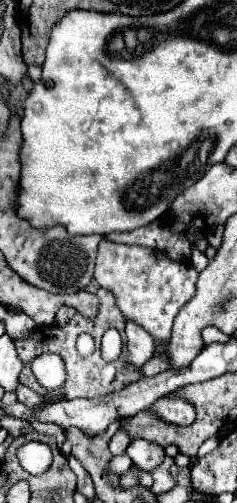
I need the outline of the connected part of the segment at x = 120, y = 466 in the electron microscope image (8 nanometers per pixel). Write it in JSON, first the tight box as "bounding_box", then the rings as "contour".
{"bounding_box":[107,453,133,475],"contour":[[[123,453],[123,455],[113,457],[113,459],[111,459],[111,465],[107,465],[107,467],[109,467],[113,473],[123,475],[123,473],[127,473],[127,471],[131,469],[131,465],[133,465],[133,461]]]}

